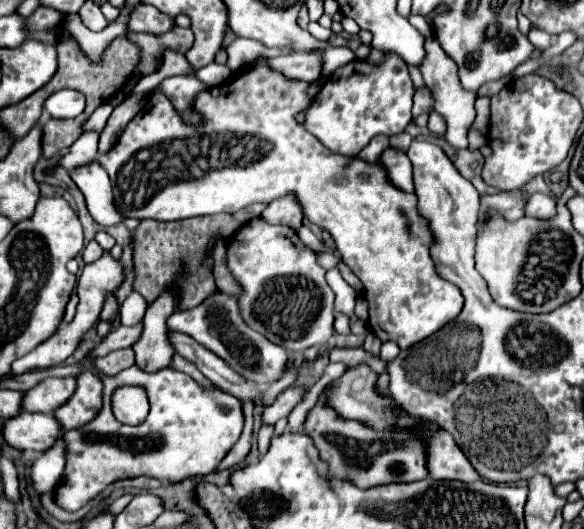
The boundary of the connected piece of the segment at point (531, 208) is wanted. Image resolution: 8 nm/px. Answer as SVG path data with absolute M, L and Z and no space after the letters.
M531 194L527 200L525 200L525 216L531 216L531 218L541 218L541 220L547 220L547 218L555 218L557 216L557 202L553 196L549 194Z

